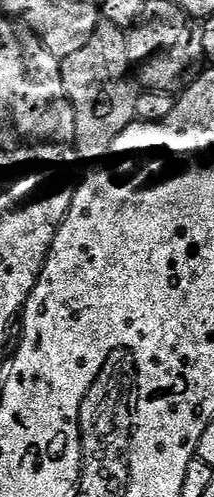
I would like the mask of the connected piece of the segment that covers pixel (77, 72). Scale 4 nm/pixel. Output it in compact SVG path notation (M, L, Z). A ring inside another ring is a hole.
M100 20L85 47L62 58L63 82L75 112L75 149L80 162L99 163L110 154L113 139L136 120L137 99L141 92L133 73L128 34L113 23Z

